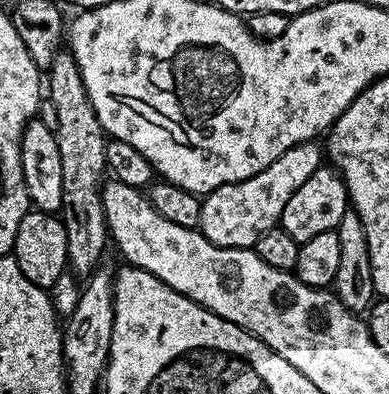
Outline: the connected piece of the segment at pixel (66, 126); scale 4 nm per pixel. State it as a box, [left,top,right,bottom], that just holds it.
[48,50,108,278]

